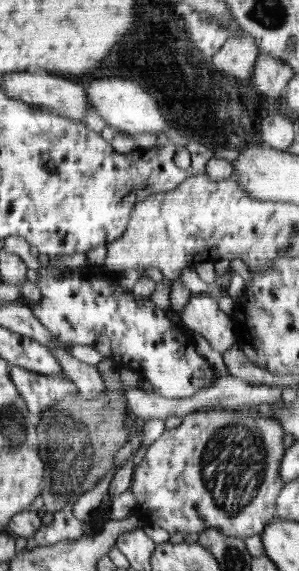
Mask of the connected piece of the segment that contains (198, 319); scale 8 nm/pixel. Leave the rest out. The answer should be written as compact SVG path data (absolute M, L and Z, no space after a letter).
M191 294L188 304L176 318L190 330L208 340L213 350L224 353L235 346L237 332L233 320L218 307L210 294Z

